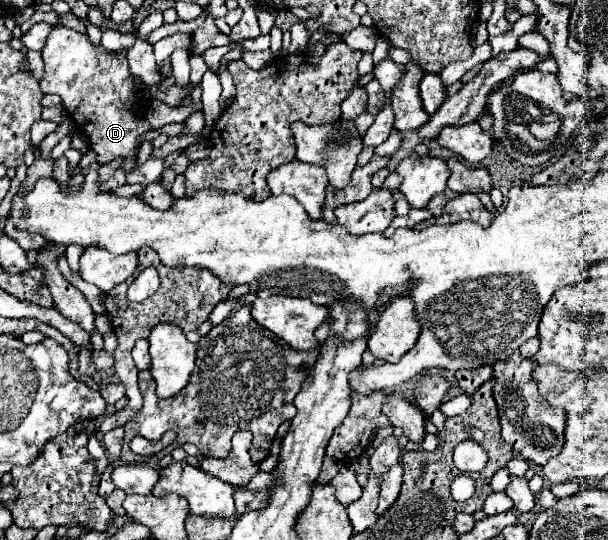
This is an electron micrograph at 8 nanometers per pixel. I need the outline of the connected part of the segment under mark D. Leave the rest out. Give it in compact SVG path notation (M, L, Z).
M56 25L48 35L46 47L42 49L42 59L42 93L56 93L62 97L64 109L72 117L76 129L90 143L90 149L96 153L96 161L100 165L106 165L122 157L120 169L124 173L136 169L138 149L142 145L140 137L152 131L152 125L148 123L144 113L136 111L136 105L144 99L144 91L132 81L126 51L106 51L104 47L96 47L88 39L88 35Z

